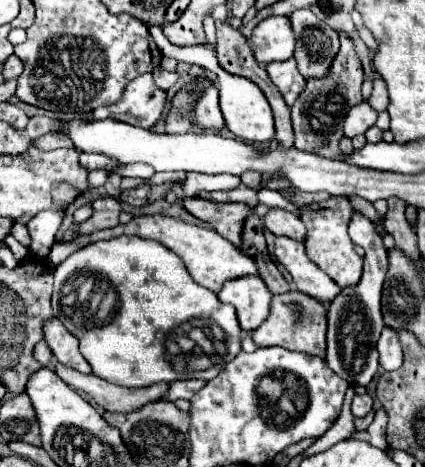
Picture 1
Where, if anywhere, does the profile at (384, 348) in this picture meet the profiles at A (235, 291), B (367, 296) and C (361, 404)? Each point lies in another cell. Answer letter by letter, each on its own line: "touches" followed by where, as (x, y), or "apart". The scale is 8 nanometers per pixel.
A: apart
B: touches (377, 348)
C: apart

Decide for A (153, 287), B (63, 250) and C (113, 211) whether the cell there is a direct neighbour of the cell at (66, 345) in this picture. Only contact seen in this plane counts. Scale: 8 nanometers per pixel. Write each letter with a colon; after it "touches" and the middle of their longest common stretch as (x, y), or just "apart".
A: touches (78, 342)
B: apart
C: apart

